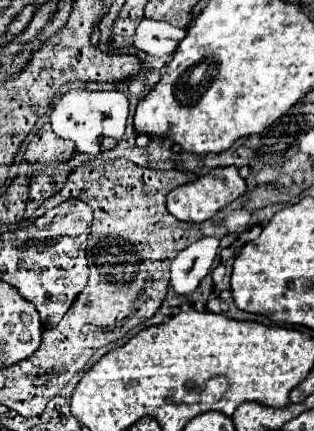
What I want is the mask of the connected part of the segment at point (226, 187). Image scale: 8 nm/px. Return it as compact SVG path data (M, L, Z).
M236 166L214 168L206 176L198 178L196 182L190 182L190 184L184 184L184 186L172 190L168 194L168 212L182 222L200 224L200 222L212 220L218 210L226 208L230 202L240 198L244 192L246 192L246 182L240 178Z

